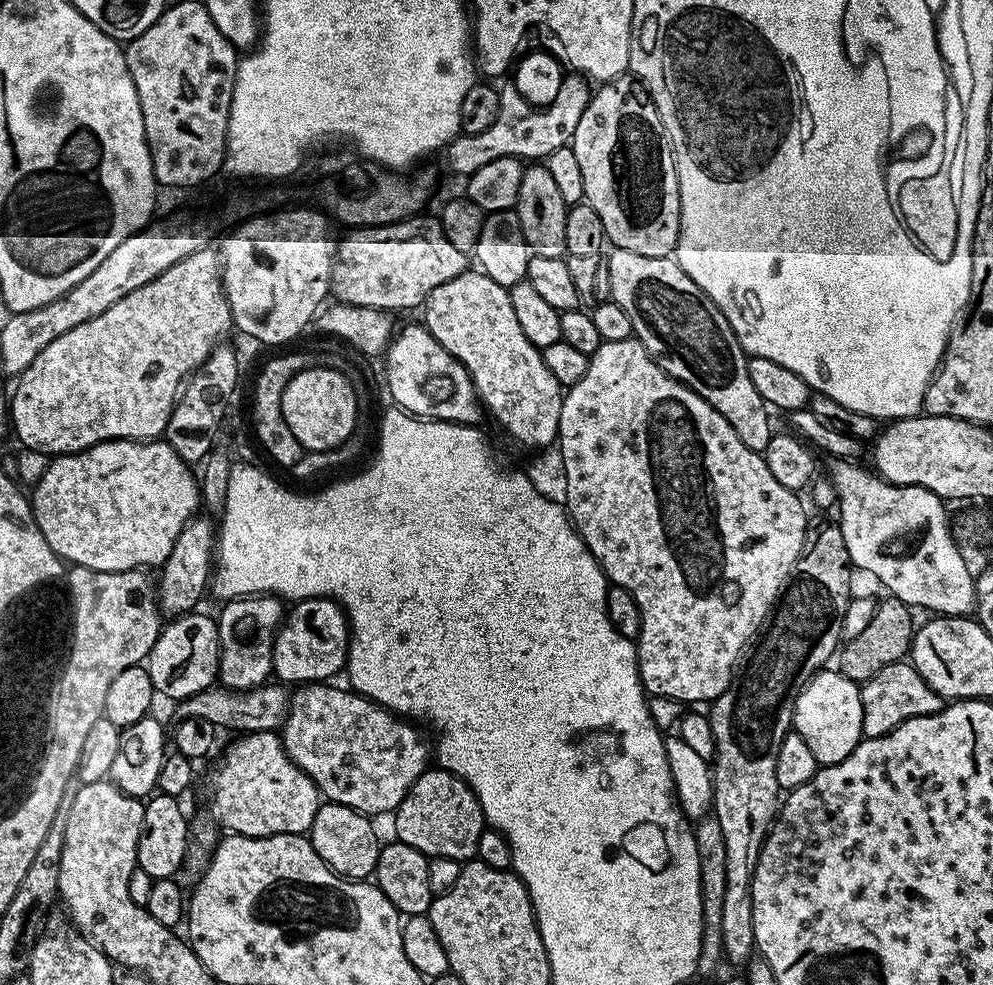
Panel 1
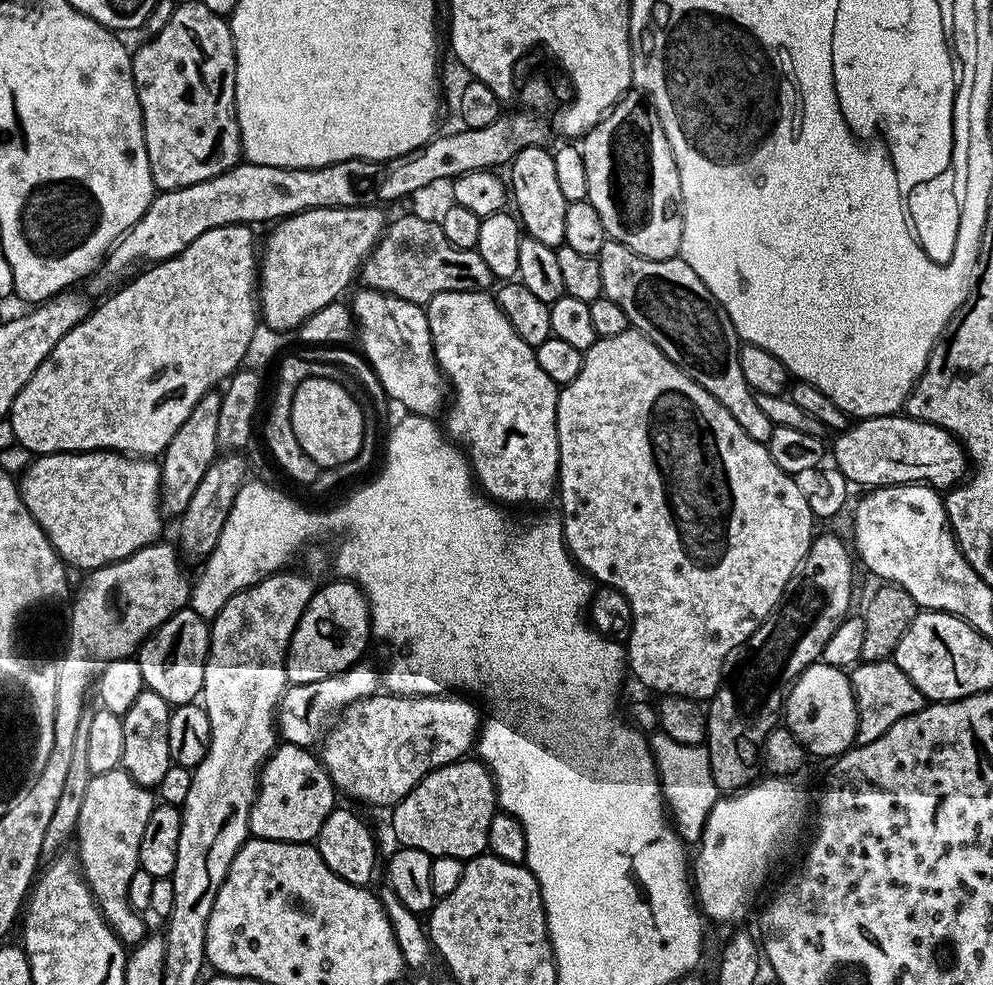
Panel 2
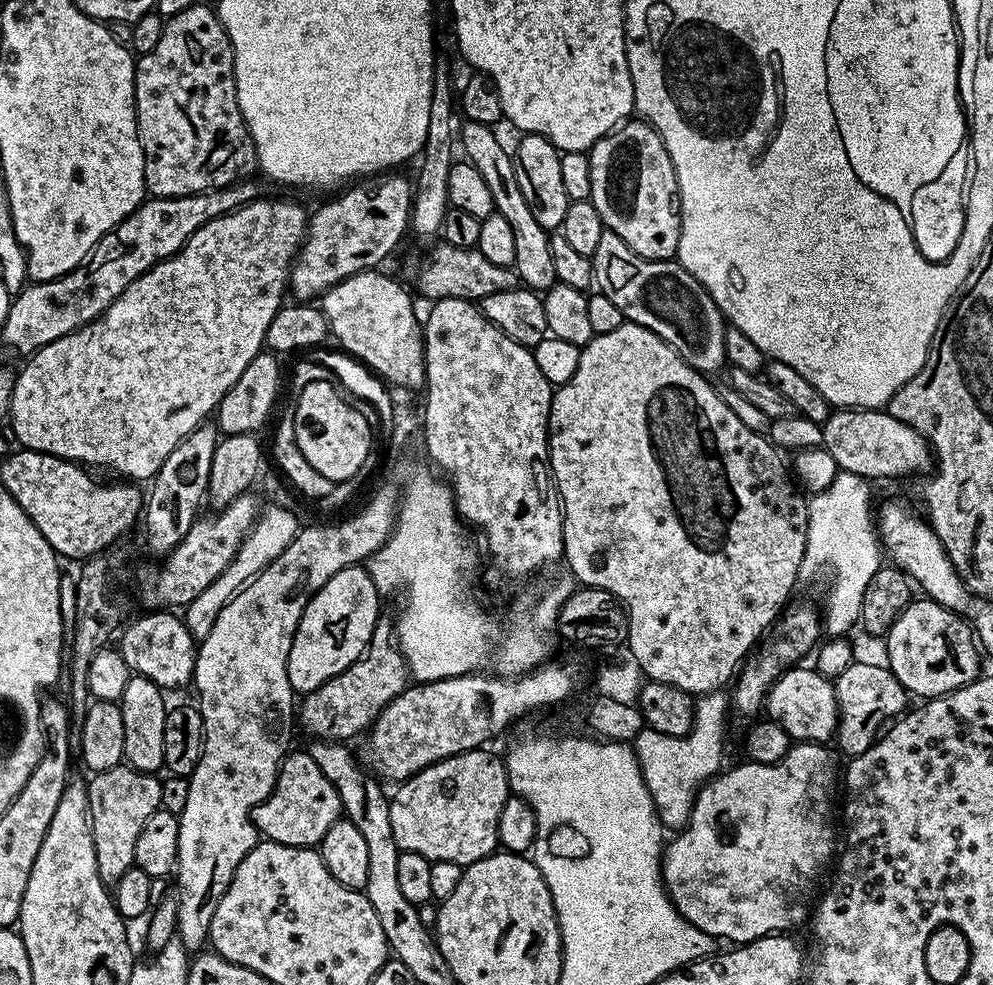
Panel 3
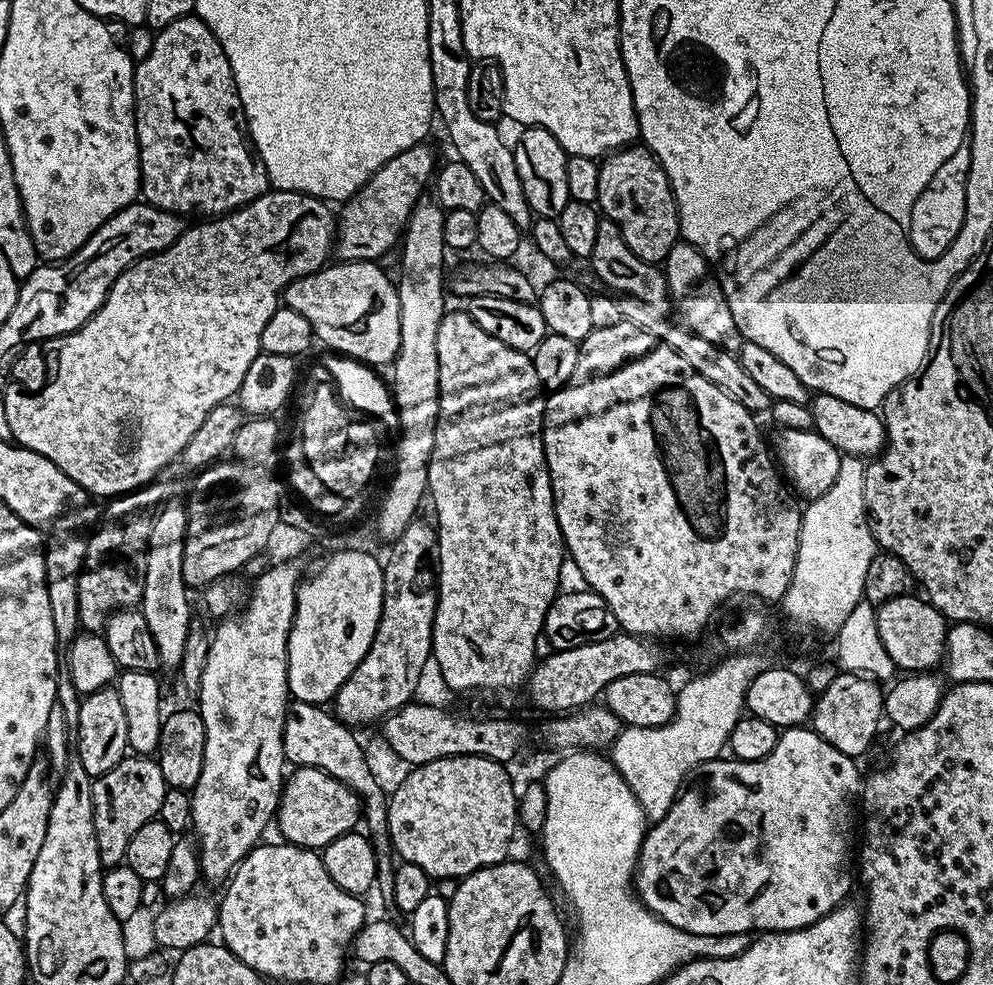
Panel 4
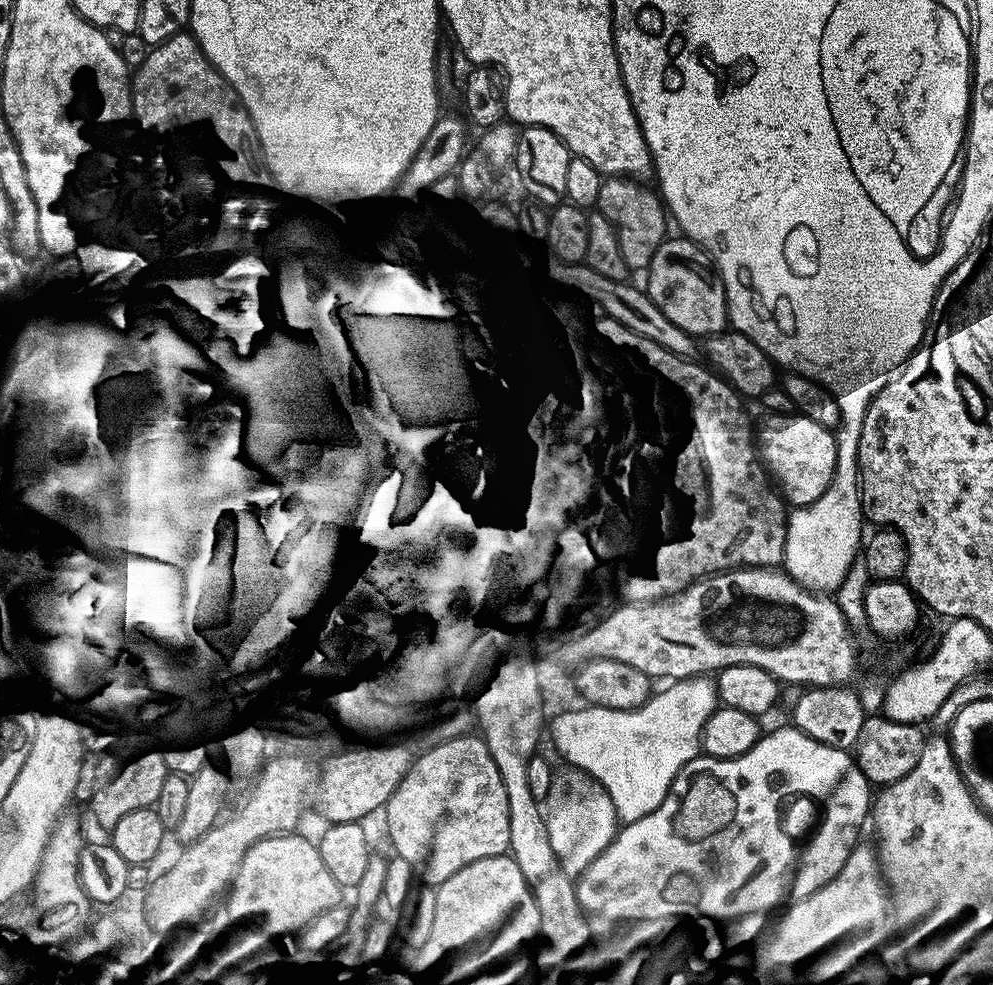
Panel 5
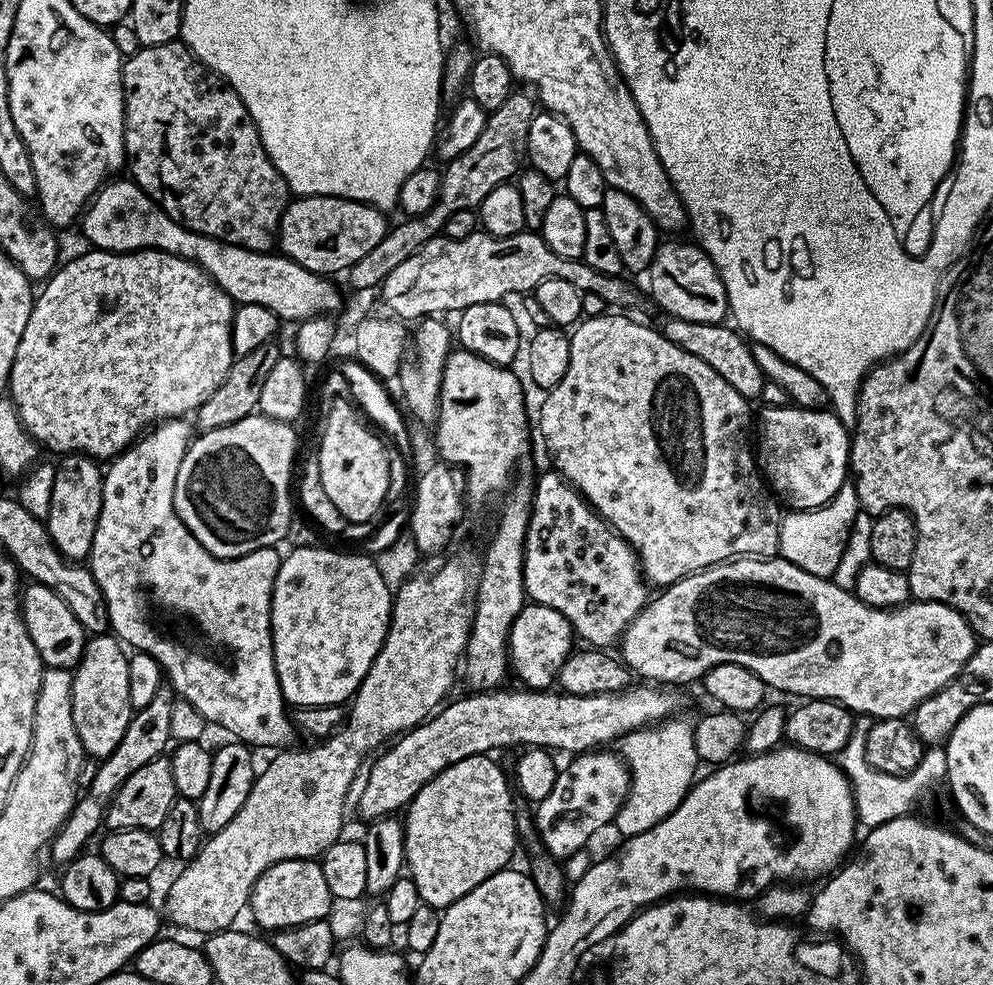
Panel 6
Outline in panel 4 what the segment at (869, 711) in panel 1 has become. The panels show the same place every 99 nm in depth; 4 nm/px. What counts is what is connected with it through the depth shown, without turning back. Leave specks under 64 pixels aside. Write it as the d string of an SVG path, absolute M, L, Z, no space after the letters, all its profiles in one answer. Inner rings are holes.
M841 671L834 678L834 682L830 682L830 686L826 686L826 690L815 697L810 717L810 727L822 739L830 742L830 746L834 746L834 750L842 750L842 754L860 758L860 755L871 746L872 739L875 738L876 731L880 728L880 720L882 724L884 694L885 689L876 680L866 675Z

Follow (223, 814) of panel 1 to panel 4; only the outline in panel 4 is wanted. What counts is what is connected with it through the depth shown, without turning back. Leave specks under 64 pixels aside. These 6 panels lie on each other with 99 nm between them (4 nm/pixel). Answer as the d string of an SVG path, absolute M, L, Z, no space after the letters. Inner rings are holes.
M311 766L297 767L297 772L287 777L280 794L280 807L276 809L274 817L275 827L280 827L280 832L285 841L290 844L297 844L300 848L311 848L322 850L334 838L353 831L361 823L362 809L360 798L355 792L351 792L345 784L338 782L333 776L327 776L322 770Z

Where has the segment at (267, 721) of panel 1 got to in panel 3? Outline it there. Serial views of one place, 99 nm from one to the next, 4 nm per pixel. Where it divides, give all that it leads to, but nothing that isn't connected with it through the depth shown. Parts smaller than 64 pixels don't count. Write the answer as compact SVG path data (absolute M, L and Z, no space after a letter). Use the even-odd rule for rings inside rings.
M381 618L374 626L374 634L364 652L342 674L330 678L318 690L307 693L298 704L298 724L320 740L348 740L351 736L367 733L382 710L398 694L409 687L408 663L396 637L396 626L391 619Z

